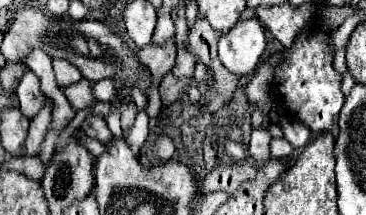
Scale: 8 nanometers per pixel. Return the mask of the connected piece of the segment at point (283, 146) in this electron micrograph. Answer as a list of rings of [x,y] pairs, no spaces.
[[[272,138],[270,148],[272,148],[272,158],[276,158],[276,160],[288,158],[294,152],[294,148],[290,146],[290,142],[286,138]]]

